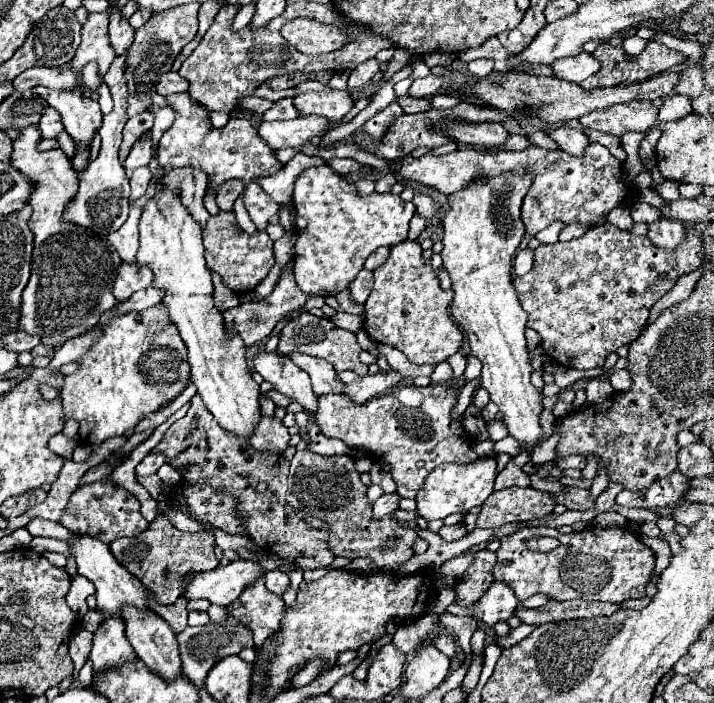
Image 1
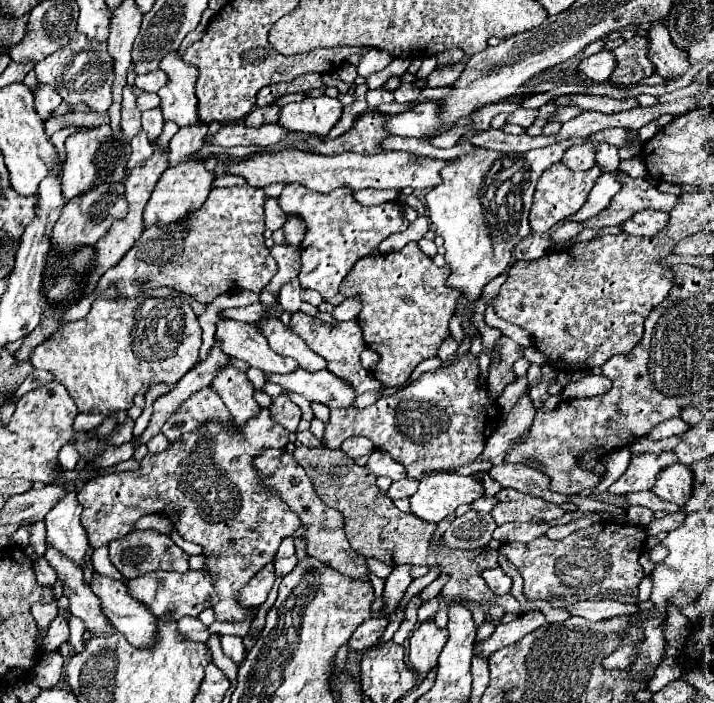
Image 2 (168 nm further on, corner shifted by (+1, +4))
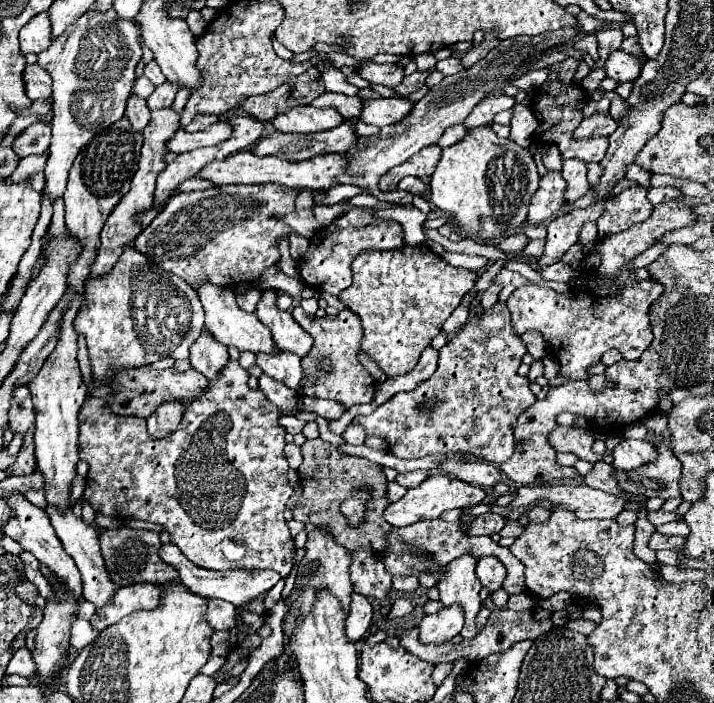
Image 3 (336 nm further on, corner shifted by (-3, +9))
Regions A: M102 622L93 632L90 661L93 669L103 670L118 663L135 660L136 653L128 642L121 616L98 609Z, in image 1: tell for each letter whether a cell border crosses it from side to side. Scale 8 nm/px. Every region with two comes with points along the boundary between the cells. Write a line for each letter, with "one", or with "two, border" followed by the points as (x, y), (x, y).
A: one

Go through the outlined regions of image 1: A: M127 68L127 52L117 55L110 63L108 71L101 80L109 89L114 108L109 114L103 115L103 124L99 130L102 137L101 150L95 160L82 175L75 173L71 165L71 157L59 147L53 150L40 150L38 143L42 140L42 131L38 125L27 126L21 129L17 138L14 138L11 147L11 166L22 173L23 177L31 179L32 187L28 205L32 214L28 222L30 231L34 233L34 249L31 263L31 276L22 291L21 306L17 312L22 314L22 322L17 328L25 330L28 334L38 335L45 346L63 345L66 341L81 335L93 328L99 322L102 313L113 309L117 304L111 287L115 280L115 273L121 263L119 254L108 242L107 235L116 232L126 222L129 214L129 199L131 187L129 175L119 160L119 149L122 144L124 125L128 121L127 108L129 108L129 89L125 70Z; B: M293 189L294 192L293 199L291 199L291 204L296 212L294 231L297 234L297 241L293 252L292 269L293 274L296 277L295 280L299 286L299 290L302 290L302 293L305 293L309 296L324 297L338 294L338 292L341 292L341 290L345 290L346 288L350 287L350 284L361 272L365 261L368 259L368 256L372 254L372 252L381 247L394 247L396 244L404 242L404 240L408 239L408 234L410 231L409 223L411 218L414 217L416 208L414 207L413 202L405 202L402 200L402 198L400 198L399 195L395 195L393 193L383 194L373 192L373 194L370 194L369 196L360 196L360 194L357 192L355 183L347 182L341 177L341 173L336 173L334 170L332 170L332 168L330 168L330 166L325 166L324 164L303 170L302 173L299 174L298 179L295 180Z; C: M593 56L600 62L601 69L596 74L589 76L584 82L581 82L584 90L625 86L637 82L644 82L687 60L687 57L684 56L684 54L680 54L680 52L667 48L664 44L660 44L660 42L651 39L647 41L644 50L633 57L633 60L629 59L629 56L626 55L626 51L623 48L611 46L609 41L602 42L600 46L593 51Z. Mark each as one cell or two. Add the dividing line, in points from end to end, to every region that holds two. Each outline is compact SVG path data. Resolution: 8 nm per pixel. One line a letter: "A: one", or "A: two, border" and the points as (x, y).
A: two, border (79, 175), (77, 189), (73, 197), (62, 209), (60, 220), (80, 225), (106, 237)
B: one
C: one

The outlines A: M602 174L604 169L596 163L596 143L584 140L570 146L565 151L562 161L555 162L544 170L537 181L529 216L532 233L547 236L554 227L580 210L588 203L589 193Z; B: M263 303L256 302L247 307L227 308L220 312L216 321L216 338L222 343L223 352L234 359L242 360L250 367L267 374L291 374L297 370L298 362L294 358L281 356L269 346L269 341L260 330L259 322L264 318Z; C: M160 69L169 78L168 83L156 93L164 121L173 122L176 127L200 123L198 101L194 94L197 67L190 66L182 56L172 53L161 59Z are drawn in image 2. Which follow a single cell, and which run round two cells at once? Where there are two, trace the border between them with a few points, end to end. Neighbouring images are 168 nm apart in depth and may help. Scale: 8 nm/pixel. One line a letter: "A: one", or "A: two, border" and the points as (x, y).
A: two, border (561, 161), (574, 170), (587, 169), (596, 163)
B: two, border (220, 317), (224, 316), (258, 324)
C: one

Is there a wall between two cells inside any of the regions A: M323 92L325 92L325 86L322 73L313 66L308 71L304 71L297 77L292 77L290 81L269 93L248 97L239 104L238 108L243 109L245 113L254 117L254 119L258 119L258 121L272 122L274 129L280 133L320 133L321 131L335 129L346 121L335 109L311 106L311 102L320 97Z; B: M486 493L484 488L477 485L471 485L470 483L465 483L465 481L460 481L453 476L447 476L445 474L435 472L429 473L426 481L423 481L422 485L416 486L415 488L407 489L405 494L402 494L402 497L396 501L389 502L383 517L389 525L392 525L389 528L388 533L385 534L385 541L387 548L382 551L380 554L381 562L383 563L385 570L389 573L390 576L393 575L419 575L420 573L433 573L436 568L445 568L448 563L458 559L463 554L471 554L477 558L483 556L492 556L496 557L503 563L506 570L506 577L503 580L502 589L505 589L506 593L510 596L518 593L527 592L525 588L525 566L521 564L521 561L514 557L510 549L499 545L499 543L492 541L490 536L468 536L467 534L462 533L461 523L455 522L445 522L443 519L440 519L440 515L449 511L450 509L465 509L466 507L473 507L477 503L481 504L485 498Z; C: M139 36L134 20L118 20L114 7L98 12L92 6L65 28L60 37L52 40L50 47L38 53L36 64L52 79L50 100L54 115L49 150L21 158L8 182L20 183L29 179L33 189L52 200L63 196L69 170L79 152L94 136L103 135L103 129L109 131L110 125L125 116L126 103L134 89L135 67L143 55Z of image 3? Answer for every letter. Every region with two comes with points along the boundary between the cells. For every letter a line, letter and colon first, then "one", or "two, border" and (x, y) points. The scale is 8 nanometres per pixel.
A: two, border (310, 104), (291, 107), (285, 112), (277, 114), (272, 121)
B: two, border (438, 518), (418, 520), (400, 527), (391, 526)
C: two, border (48, 150), (49, 153), (43, 171), (45, 183), (42, 191)

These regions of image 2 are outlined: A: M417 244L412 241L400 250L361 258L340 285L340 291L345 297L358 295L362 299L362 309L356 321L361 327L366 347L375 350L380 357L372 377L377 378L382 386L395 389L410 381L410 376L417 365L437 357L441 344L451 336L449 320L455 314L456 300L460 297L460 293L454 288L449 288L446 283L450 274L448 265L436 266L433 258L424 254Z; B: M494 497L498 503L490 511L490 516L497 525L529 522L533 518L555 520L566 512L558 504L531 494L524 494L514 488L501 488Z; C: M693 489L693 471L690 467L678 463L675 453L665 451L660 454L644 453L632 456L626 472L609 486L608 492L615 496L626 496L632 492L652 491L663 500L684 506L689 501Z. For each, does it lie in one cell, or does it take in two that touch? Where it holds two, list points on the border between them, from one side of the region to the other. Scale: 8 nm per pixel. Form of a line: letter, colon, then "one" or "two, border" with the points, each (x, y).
A: one
B: one
C: two, border (677, 463), (667, 465), (657, 475), (652, 490)

